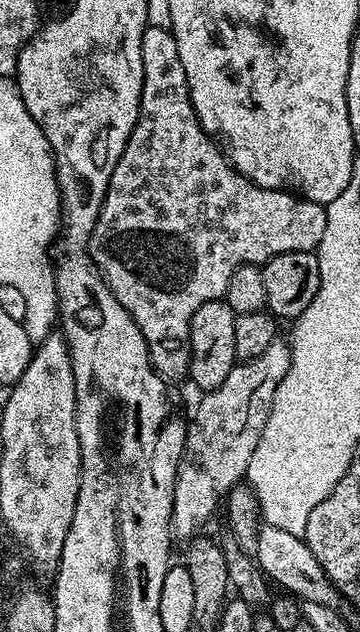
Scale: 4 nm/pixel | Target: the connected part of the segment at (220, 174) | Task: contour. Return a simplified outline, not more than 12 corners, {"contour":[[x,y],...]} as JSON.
{"contour":[[141,36],[139,119],[88,252],[168,384],[238,266],[318,251],[320,203],[250,182]]}

